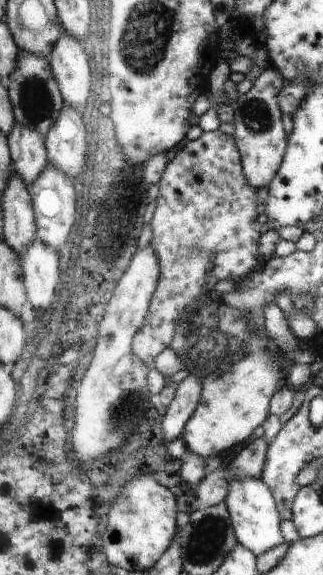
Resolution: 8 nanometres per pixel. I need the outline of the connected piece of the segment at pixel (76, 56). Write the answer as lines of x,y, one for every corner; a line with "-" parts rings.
65,34
61,41
57,41
49,60
53,65
52,72
57,73
56,82
61,85
60,93
65,93
64,103
79,113
87,103
91,87
89,59
83,51
83,45
76,37

